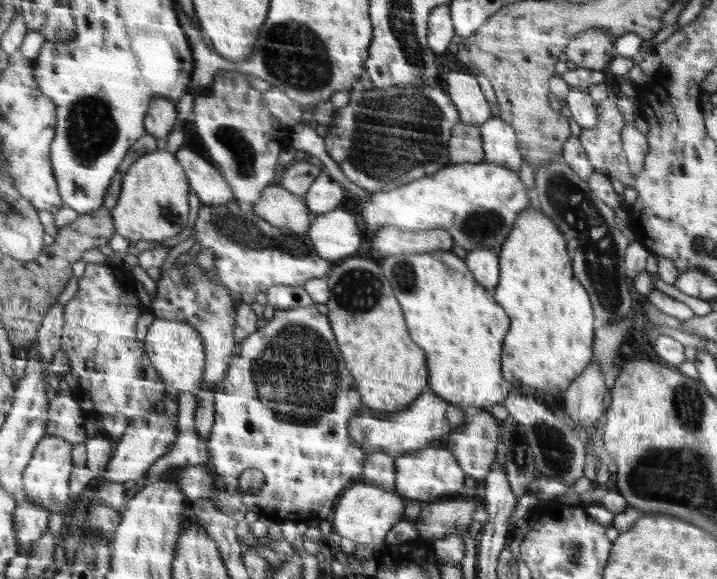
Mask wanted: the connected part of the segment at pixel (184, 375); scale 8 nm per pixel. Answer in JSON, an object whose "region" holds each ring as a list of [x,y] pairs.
{"region":[[[156,317],[149,327],[146,340],[147,353],[152,364],[160,371],[160,378],[166,386],[170,385],[179,391],[196,391],[201,388],[202,372],[206,369],[206,350],[201,335],[195,326],[186,321],[175,321]]]}

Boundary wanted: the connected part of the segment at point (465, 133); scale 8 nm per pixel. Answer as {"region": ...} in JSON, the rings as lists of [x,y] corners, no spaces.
{"region":[[[463,122],[456,124],[451,133],[450,163],[479,163],[485,157],[480,128]]]}

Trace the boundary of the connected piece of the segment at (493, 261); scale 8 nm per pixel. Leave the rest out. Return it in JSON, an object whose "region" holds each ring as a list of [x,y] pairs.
{"region":[[[482,248],[467,251],[465,262],[479,283],[487,287],[489,291],[493,291],[495,286],[499,284],[501,272],[499,270],[499,256],[495,251]]]}

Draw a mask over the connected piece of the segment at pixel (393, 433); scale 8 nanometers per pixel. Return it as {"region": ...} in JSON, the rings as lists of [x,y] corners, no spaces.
{"region":[[[427,389],[415,402],[408,405],[406,410],[388,414],[380,414],[370,409],[360,411],[348,421],[348,434],[358,446],[363,447],[366,454],[386,452],[396,458],[404,453],[427,448],[432,440],[454,432],[460,424],[466,423],[468,418],[466,411],[448,404],[446,400]]]}

